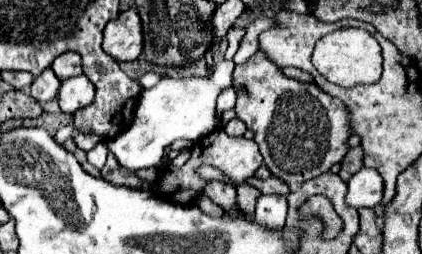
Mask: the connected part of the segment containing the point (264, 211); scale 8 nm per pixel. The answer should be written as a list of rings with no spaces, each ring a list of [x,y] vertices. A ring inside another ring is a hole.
[[[261,196],[255,210],[255,222],[269,226],[269,228],[281,228],[287,216],[287,202],[285,196]]]

